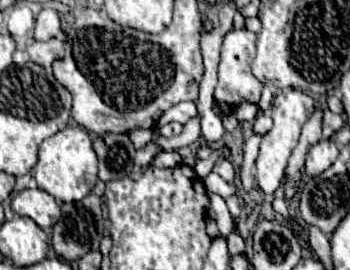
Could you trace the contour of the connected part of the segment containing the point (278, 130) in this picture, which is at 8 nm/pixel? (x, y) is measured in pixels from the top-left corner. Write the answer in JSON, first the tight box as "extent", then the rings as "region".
{"extent":[256,88,314,194],"region":[[[286,88],[280,94],[274,96],[274,102],[272,102],[274,126],[272,126],[270,132],[266,132],[266,136],[264,136],[262,144],[260,144],[260,154],[256,158],[256,180],[258,180],[258,186],[262,188],[264,194],[274,194],[280,188],[280,184],[284,180],[288,158],[290,158],[292,150],[298,144],[302,124],[310,116],[310,110],[314,110],[314,98],[304,90]]]}

